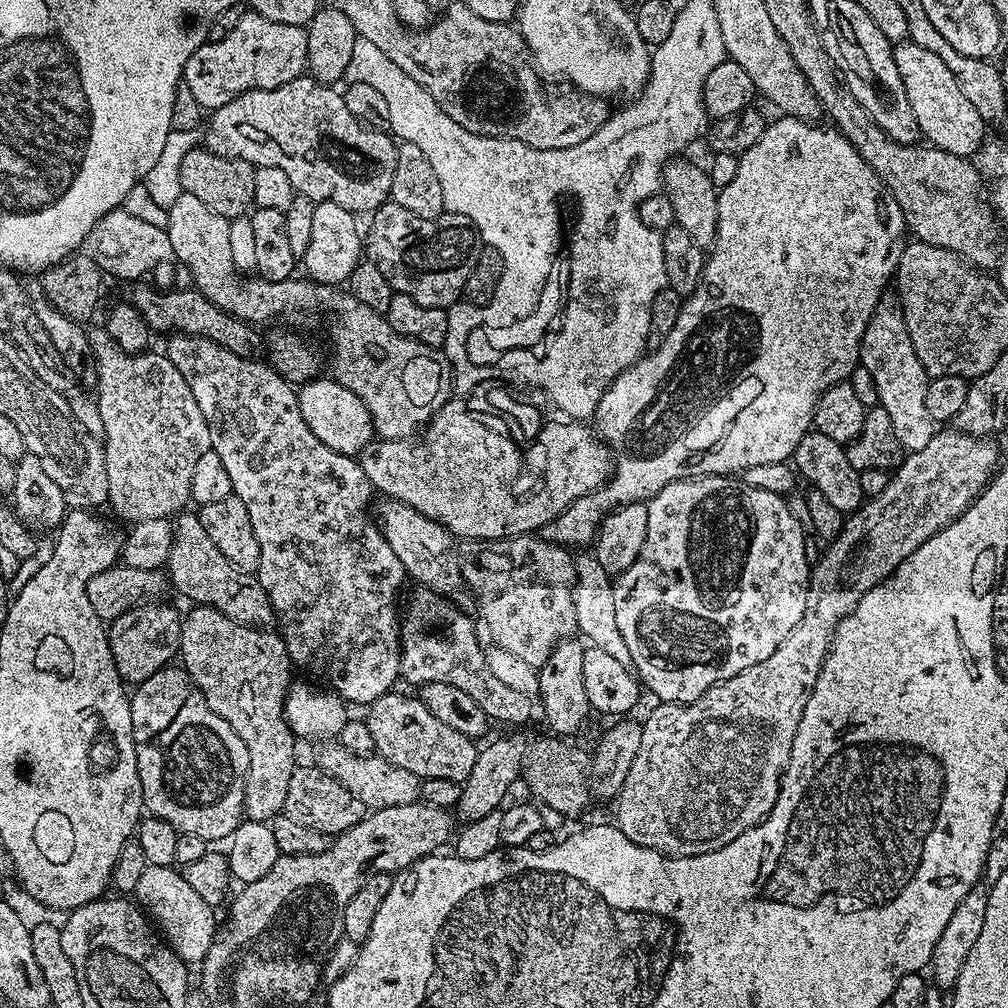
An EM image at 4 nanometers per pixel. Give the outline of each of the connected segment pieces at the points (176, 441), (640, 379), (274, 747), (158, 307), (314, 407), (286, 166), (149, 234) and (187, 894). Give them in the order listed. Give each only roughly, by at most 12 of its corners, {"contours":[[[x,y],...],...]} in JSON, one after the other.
{"contours":[[[87,329],[107,507],[181,511],[208,423],[167,354]],[[835,127],[718,192],[658,349],[614,378],[591,545],[670,482],[785,463],[906,243]],[[203,606],[179,663],[246,742],[244,816],[281,815],[297,739],[284,637]],[[155,292],[130,303],[153,333],[201,336],[252,358],[256,332],[201,292]],[[337,380],[299,385],[306,426],[338,454],[374,439],[358,394]],[[301,74],[207,117],[203,147],[353,214],[398,144]],[[123,206],[82,248],[105,277],[143,281],[176,260],[167,231]],[[147,865],[133,895],[169,948],[201,963],[215,909],[175,867]]]}

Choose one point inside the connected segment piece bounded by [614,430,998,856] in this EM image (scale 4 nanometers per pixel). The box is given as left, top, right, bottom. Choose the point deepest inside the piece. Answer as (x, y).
(705, 772)

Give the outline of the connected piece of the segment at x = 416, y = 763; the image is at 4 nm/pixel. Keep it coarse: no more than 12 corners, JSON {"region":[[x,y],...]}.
{"region":[[415,696],[366,708],[382,758],[421,781],[468,779],[478,751]]}

